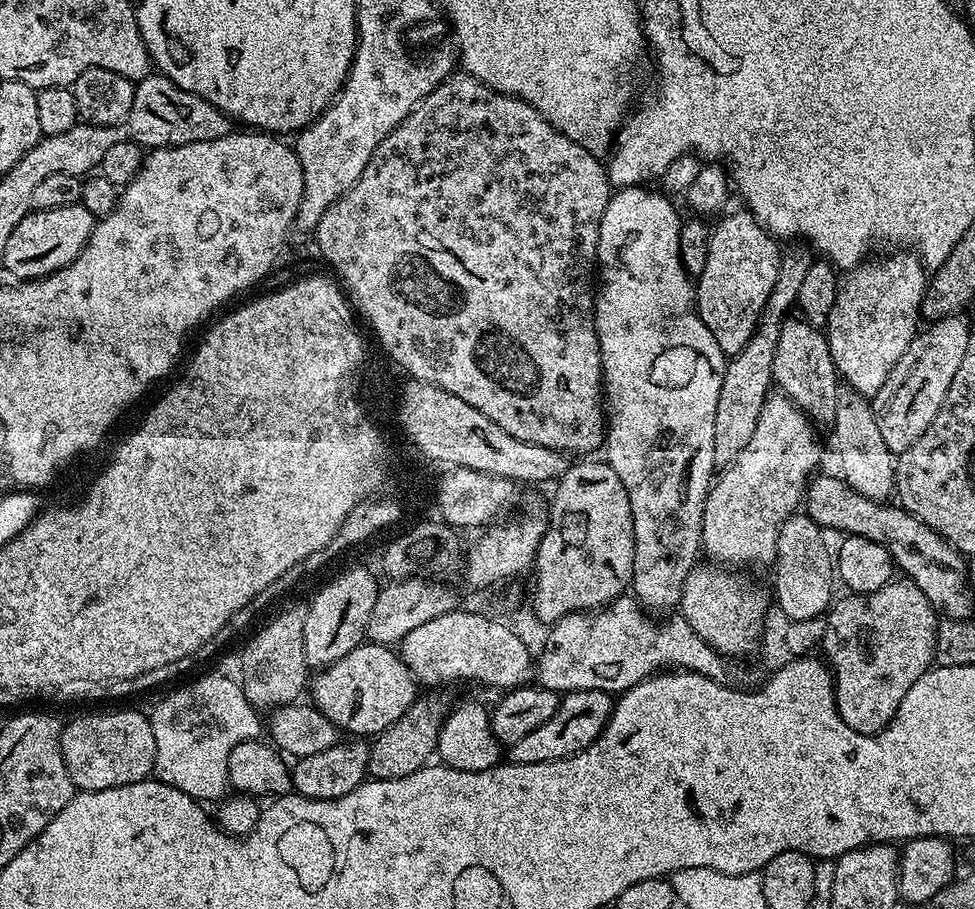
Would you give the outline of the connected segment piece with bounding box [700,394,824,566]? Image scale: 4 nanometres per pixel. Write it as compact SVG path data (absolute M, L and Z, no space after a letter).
M769 394L765 398L758 426L755 427L751 441L738 454L732 464L723 469L715 477L714 483L708 489L708 497L704 503L704 529L702 530L702 552L709 561L720 566L732 564L768 564L776 559L776 543L778 530L788 516L801 507L806 496L806 489L813 479L816 467L824 456L824 448L820 445L817 425L809 420L802 409L796 407L783 394Z

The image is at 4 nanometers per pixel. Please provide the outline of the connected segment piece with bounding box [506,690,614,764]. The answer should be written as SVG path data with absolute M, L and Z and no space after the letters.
M602 690L565 692L560 697L558 710L554 710L554 718L538 726L538 730L530 730L530 734L526 734L522 742L511 745L506 752L507 759L514 764L565 760L566 757L581 752L583 748L589 748L604 733L608 719L612 717L613 707L613 697Z

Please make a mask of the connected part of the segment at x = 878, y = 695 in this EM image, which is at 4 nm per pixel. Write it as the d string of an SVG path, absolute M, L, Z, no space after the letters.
M907 578L893 579L873 592L844 594L839 600L826 613L822 641L836 690L836 709L852 732L878 736L895 718L910 686L933 667L938 613Z

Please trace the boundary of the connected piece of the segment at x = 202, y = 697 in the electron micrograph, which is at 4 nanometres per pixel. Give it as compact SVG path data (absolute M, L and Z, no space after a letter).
M212 672L209 676L200 676L181 688L176 688L153 712L150 712L152 729L154 730L154 766L155 779L161 780L174 790L182 790L182 794L190 794L190 798L201 802L216 800L220 802L229 795L230 785L227 774L227 762L230 752L239 743L255 740L262 732L262 716L246 698L239 679L231 680L220 672Z

